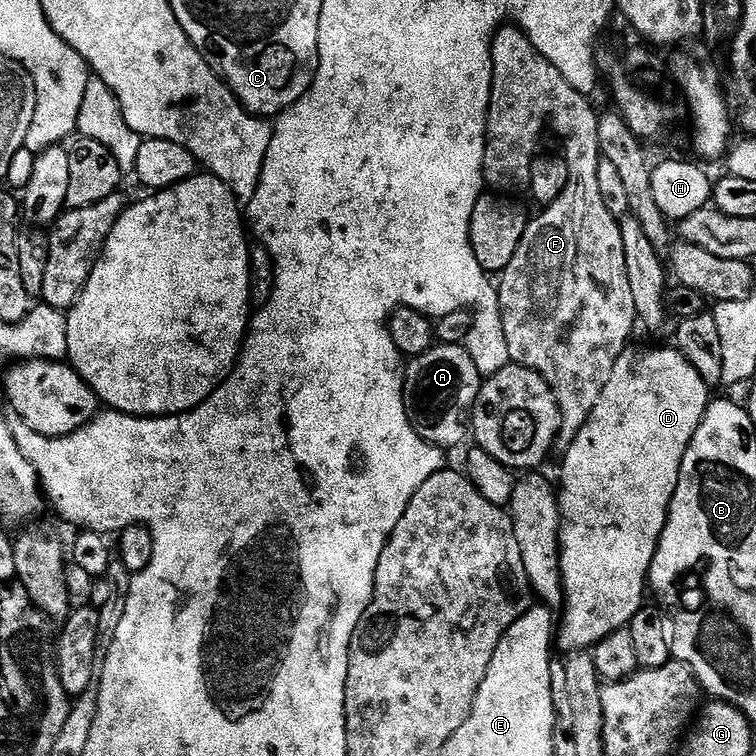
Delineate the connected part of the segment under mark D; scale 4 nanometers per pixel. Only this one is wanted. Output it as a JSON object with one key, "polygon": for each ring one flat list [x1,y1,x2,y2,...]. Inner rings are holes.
{"polygon":[[629,347,620,355,618,362,614,362,614,370,610,370,610,378,606,382,606,386,602,390,602,394,598,398,590,418,586,418,586,426,582,426,582,430,578,430,578,438,574,438,572,445,563,453,564,465,560,468,560,484,558,480,558,499,560,501,560,577,564,580,565,603,562,609,564,625,561,628,559,625,558,628,558,648,560,644,562,653,569,654,595,648,598,642,602,642,602,638,614,634,614,630,631,624,634,614,640,612,642,605,645,603,644,592,646,596,648,571,652,565,652,559,656,553,662,530,666,526,668,507,672,501,672,495,678,486,678,474,682,466,682,458,690,446,693,434,696,433,698,426,702,422,704,412,708,409,710,403,708,392,710,392,709,385,704,383,704,380,698,374,698,370,694,370,694,366,690,366,690,362,686,362,684,355,676,351,675,347]]}

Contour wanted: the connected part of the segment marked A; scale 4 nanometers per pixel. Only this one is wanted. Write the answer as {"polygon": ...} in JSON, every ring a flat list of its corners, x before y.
{"polygon":[[437,343,420,356,411,357,404,370,404,405,410,426,427,444,451,450,470,432,472,407,480,393,482,377,464,346]]}

